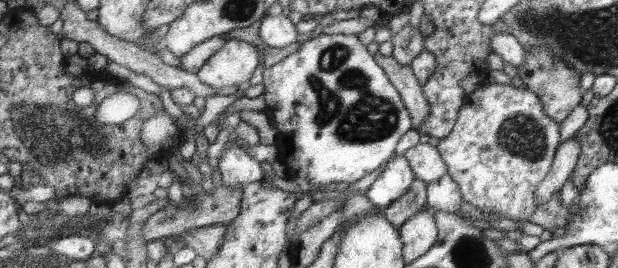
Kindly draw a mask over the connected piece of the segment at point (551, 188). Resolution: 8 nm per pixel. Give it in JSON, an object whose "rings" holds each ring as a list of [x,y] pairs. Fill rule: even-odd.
{"rings":[[[579,133],[565,140],[559,145],[557,155],[554,157],[550,173],[539,185],[538,203],[547,204],[551,201],[565,185],[567,179],[574,172],[579,154],[581,153],[581,142],[579,142]]]}

